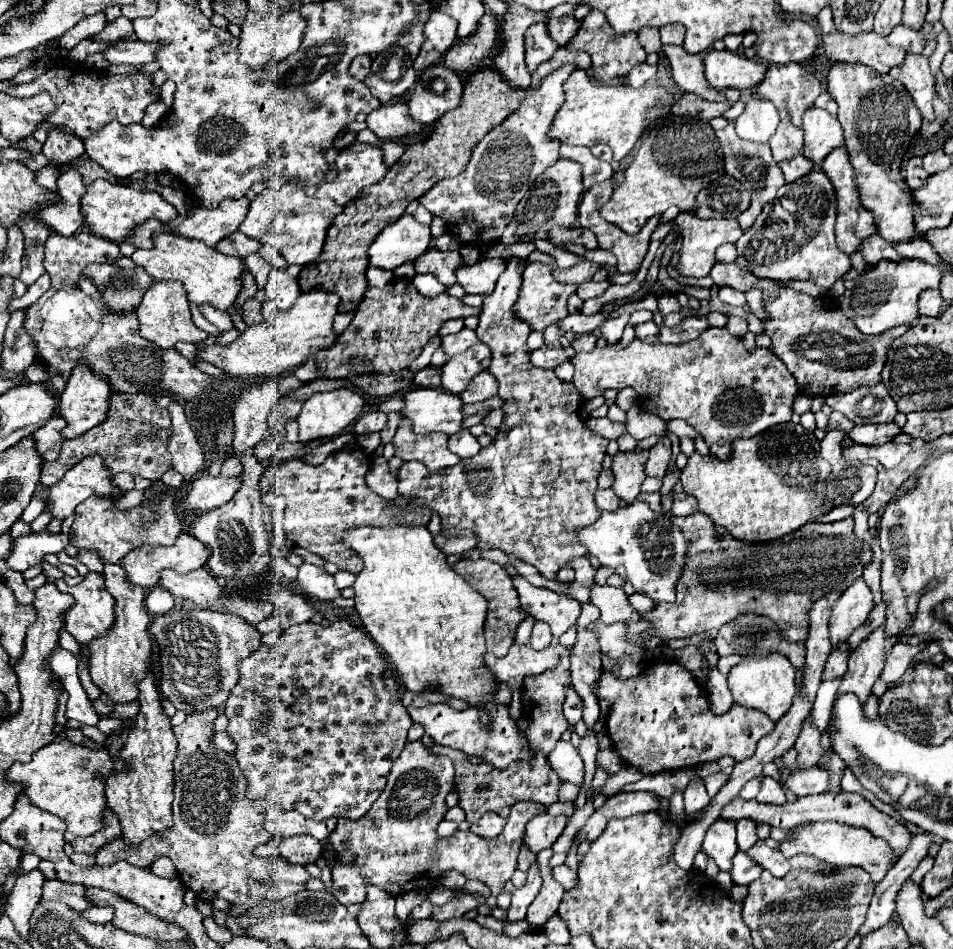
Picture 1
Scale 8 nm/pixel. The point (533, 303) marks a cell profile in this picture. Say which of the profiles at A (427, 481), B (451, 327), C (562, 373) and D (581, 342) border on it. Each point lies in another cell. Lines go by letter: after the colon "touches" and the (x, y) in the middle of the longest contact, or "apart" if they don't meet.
A: touches (517, 300)
B: apart
C: apart
D: apart

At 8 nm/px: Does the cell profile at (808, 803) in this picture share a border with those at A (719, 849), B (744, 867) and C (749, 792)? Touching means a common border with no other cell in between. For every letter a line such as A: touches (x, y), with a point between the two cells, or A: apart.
A: touches (727, 819)
B: apart
C: touches (745, 799)

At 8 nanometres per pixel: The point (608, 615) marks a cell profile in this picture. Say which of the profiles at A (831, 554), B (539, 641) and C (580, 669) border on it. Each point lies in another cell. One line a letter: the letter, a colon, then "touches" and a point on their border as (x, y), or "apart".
A: touches (646, 622)
B: apart
C: touches (597, 609)

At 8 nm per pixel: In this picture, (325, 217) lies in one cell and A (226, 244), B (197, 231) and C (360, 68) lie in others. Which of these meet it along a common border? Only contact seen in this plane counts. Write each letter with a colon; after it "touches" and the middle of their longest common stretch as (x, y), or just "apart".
A: touches (249, 236)
B: touches (246, 214)
C: apart

